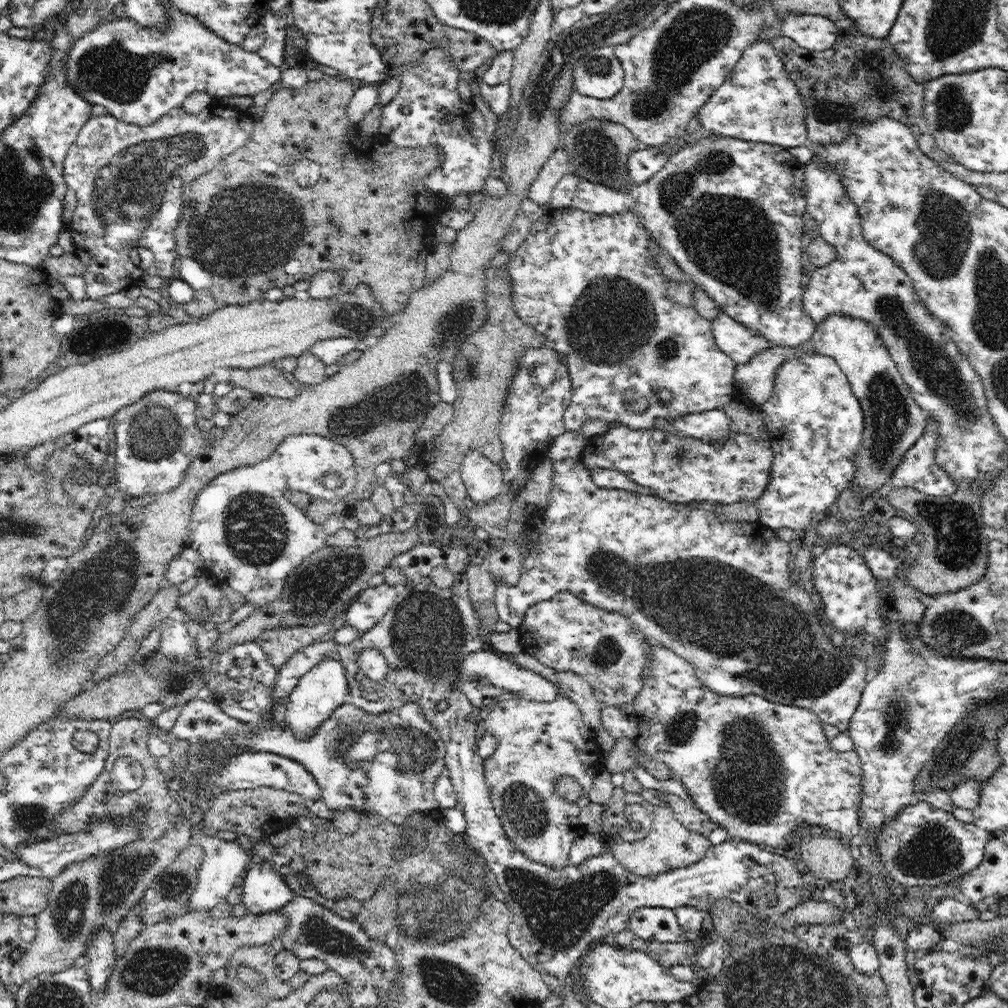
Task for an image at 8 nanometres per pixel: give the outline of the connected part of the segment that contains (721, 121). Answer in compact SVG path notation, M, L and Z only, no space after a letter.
M759 37L754 44L750 44L737 65L732 69L730 76L718 90L701 106L697 117L705 130L711 134L718 134L740 140L752 142L766 142L769 145L792 148L808 144L806 128L806 107L804 97L794 85L794 81L788 77L784 63L776 53L773 43L767 38Z

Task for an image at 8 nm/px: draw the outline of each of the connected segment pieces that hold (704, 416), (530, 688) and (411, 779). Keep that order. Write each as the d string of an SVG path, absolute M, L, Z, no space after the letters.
M723 409L699 413L676 418L671 424L671 430L701 441L708 441L708 443L722 442L734 435L732 427L730 427L732 423Z
M489 649L470 652L462 660L454 687L458 687L470 699L472 706L477 711L484 707L484 702L497 703L500 696L504 696L504 700L508 700L518 694L518 698L528 699L528 701L550 702L560 695L559 688L541 674L518 666L511 656L509 658L500 657L494 650Z
M201 695L183 705L170 731L175 738L190 741L192 747L200 741L221 741L223 738L232 737L237 746L247 746L250 752L264 751L286 756L300 762L312 774L322 789L322 798L328 808L337 811L344 807L352 807L358 813L376 811L390 822L404 822L404 818L408 818L412 811L430 810L439 805L433 786L436 778L446 771L444 764L446 749L437 730L429 722L424 722L418 706L402 705L397 711L398 713L372 714L352 703L344 703L330 714L326 722L318 726L318 730L310 738L300 740L283 723L274 725L273 729L270 729L269 724L264 727L251 726L228 716L215 700Z

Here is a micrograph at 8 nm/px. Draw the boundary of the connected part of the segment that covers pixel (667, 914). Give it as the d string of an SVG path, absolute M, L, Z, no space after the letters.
M658 906L656 908L640 908L630 914L626 925L627 930L632 930L635 936L643 938L649 943L680 942L692 939L695 935L684 931L677 922L674 909Z

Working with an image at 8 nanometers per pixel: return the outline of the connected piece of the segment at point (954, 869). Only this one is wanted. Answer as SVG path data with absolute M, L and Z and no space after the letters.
M915 799L879 828L875 861L885 875L903 887L938 887L975 870L983 862L989 839L989 830L964 823L948 811Z

